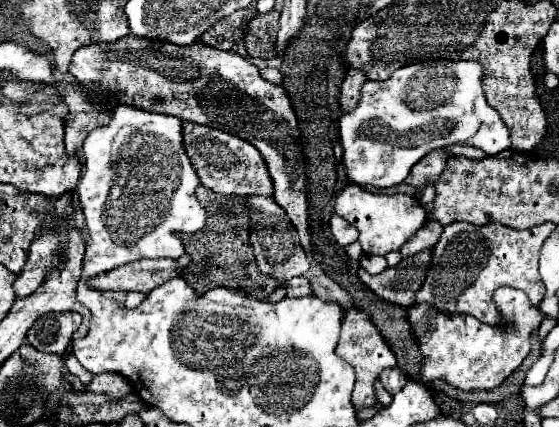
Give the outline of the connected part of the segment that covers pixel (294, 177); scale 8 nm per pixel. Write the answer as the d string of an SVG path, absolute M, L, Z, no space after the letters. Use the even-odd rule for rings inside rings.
M124 36L112 44L94 44L80 48L70 62L70 74L82 84L100 84L108 94L120 92L126 104L134 104L146 112L172 114L194 124L208 124L222 132L230 132L242 140L248 140L262 154L270 178L274 182L274 200L286 210L288 218L300 234L300 244L304 250L310 250L310 222L308 222L308 200L306 200L306 174L304 174L304 154L298 142L298 122L290 100L282 86L262 80L258 68L250 60L234 54L222 52L212 46L192 44L192 46L174 46L168 42L154 42L136 36Z

